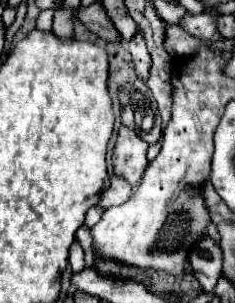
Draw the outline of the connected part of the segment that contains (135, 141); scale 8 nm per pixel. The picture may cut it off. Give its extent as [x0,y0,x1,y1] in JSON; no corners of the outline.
[113,125,147,185]

